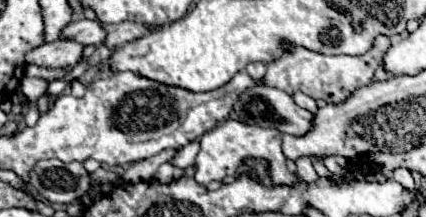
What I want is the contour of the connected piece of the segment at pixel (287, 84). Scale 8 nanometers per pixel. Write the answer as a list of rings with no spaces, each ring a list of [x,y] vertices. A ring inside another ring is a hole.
[[[376,35],[372,47],[364,55],[358,55],[358,57],[322,55],[322,53],[308,51],[304,47],[282,43],[284,53],[278,59],[266,63],[266,75],[264,75],[262,83],[268,87],[278,87],[288,95],[302,91],[302,93],[310,95],[312,99],[324,99],[326,103],[342,103],[356,89],[368,85],[374,79],[374,73],[384,63],[386,49],[390,49],[390,47],[392,47],[392,41],[388,35]]]

